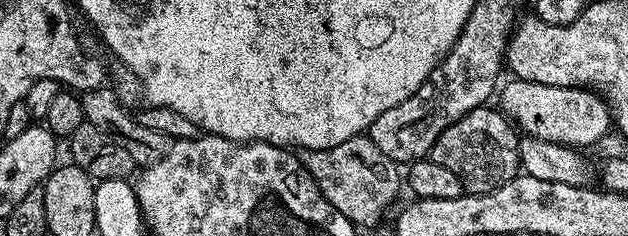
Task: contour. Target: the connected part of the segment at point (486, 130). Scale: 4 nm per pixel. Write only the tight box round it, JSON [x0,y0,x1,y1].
[428,107,521,193]

